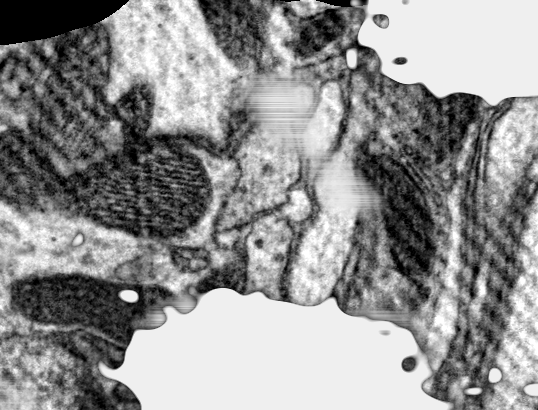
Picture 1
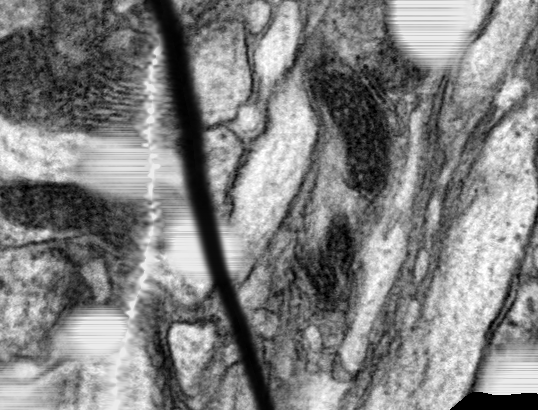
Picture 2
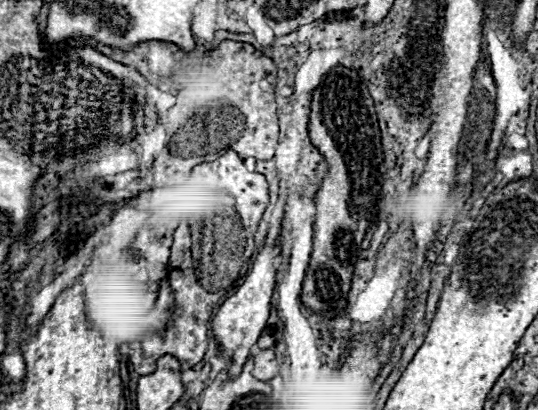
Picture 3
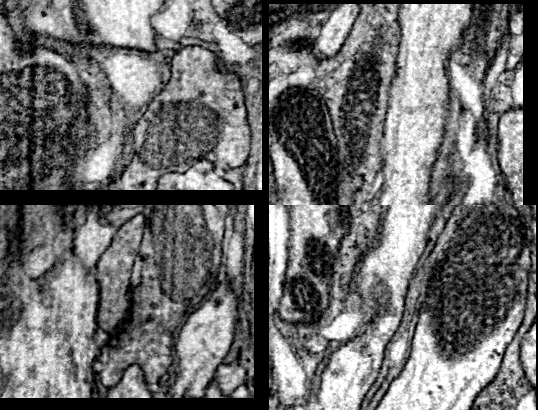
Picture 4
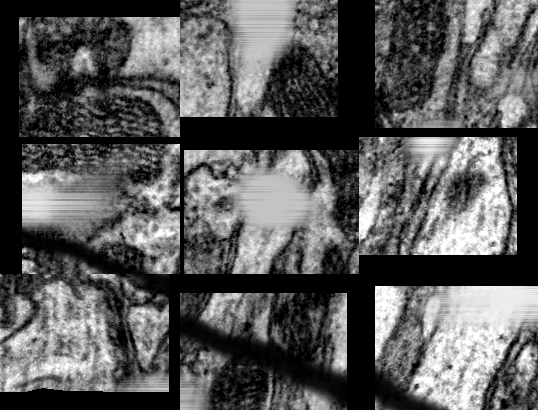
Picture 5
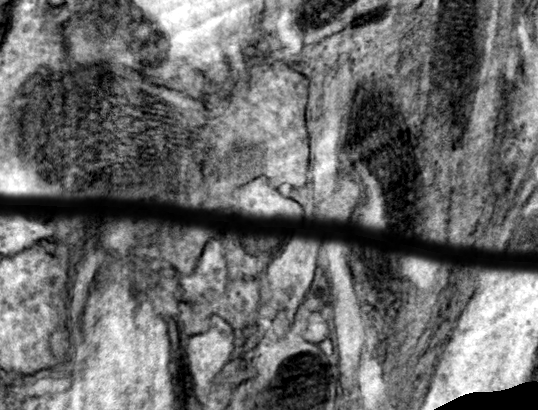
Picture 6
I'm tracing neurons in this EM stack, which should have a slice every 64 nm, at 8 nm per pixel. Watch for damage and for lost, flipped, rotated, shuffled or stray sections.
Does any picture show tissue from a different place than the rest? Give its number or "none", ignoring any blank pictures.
none

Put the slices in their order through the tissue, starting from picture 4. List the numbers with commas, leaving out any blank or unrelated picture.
4, 3, 6, 5, 2, 1

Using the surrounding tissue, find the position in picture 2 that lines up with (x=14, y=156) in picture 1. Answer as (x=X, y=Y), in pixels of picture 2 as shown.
(x=12, y=62)

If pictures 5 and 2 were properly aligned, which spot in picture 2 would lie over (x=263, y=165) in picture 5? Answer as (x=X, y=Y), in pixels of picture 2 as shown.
(x=262, y=117)

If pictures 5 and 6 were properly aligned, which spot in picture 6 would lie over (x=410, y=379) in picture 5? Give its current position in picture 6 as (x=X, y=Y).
(x=465, y=324)

